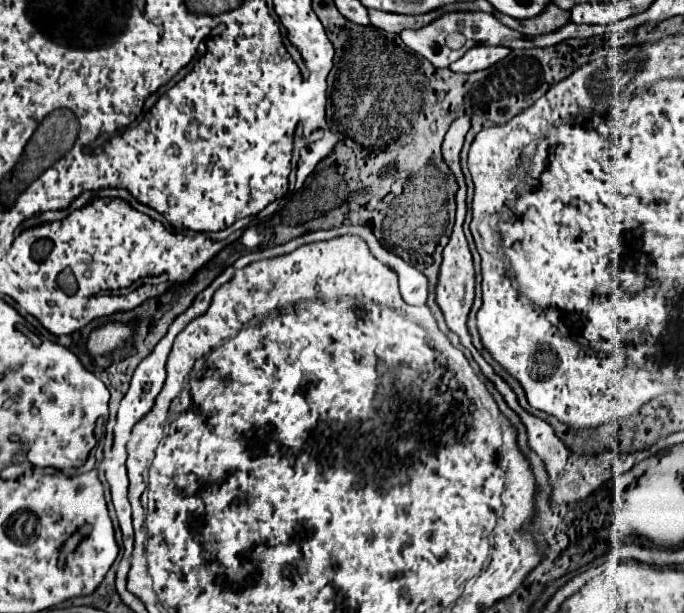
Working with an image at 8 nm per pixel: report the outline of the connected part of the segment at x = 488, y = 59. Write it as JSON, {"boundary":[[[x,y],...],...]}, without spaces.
{"boundary":[[[476,45],[466,55],[462,55],[458,61],[450,65],[452,71],[456,73],[474,73],[480,69],[488,69],[490,65],[498,63],[510,53],[508,47],[490,47],[490,45]]]}

